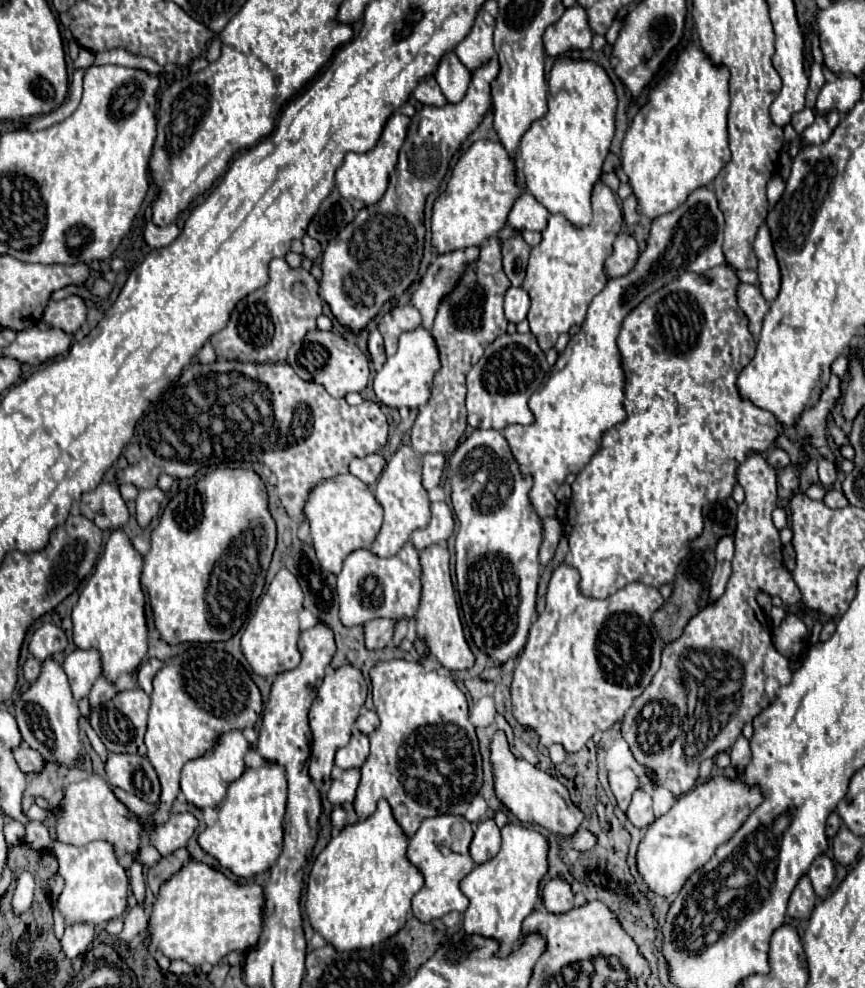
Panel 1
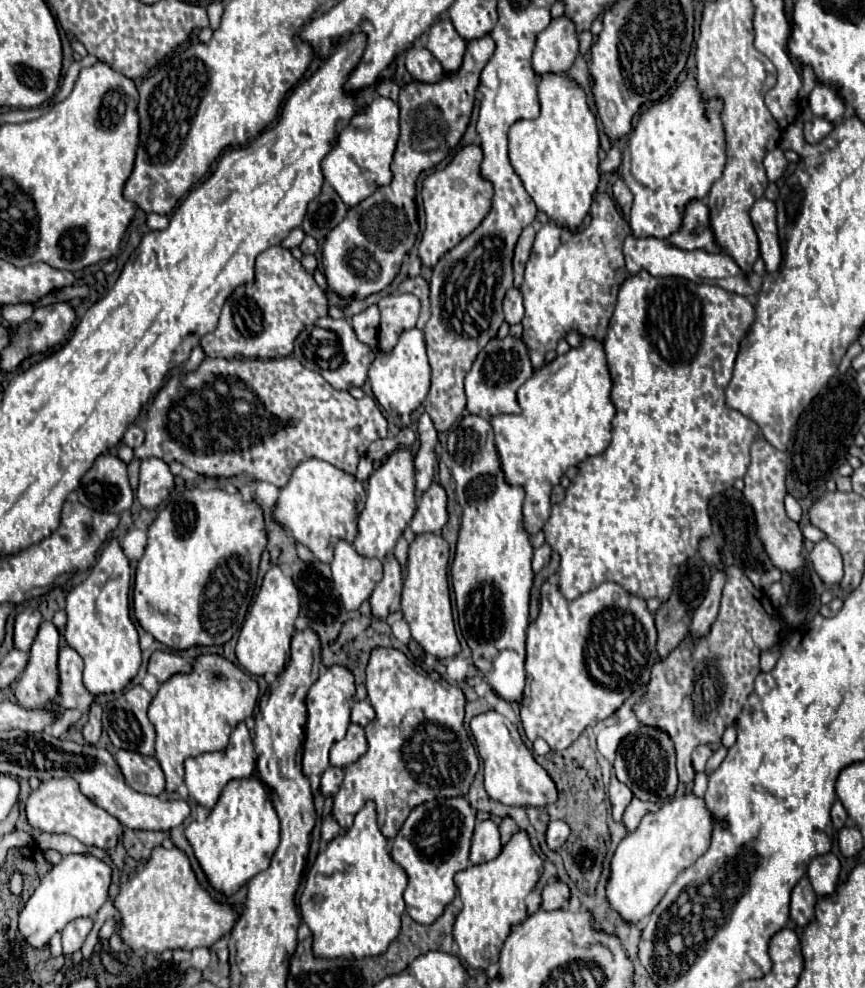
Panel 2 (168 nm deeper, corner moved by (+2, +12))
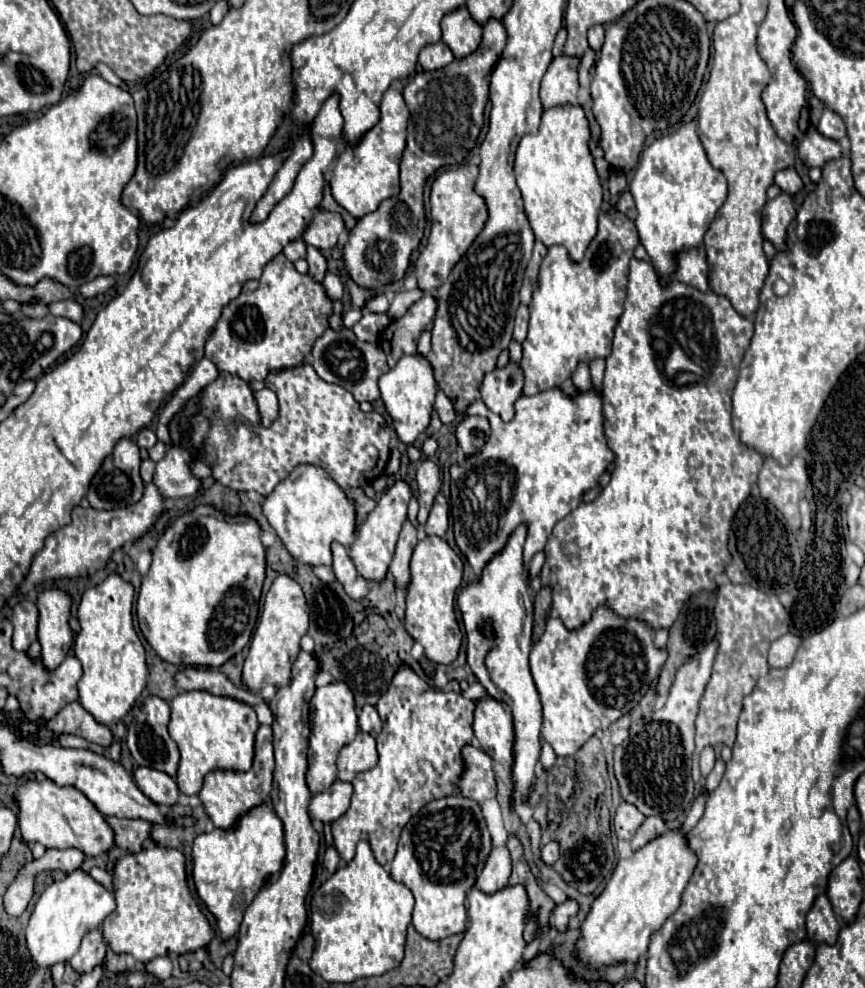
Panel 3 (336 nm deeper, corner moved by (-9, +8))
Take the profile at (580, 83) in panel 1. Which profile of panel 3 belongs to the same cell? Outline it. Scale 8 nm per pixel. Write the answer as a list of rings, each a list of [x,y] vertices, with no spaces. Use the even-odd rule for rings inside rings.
[[[560,104],[544,110],[538,134],[520,140],[514,162],[516,182],[532,230],[546,246],[562,244],[576,262],[598,232],[602,184],[590,152],[590,122],[580,104]]]

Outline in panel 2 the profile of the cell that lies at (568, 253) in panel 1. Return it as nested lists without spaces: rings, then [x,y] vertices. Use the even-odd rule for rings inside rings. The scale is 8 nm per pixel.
[[[595,194],[591,224],[583,232],[571,234],[551,222],[543,224],[537,232],[521,286],[525,304],[521,340],[531,354],[533,370],[545,366],[545,354],[555,350],[557,342],[565,338],[569,330],[577,330],[585,338],[605,338],[619,286],[627,278],[621,248],[629,234],[629,224],[621,218],[615,200],[607,194]]]

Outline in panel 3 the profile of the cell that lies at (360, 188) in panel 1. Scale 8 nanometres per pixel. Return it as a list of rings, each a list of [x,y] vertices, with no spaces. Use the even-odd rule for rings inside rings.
[[[388,90],[380,104],[380,120],[370,128],[354,146],[348,144],[336,158],[334,174],[330,178],[330,188],[336,202],[346,208],[354,218],[362,218],[374,212],[378,204],[400,192],[398,184],[398,164],[406,146],[406,122],[408,108],[398,90]]]

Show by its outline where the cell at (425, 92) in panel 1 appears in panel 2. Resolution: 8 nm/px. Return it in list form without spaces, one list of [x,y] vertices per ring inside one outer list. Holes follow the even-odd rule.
[[[425,46],[409,48],[405,54],[405,66],[415,80],[437,82],[439,78],[443,78],[441,62]]]

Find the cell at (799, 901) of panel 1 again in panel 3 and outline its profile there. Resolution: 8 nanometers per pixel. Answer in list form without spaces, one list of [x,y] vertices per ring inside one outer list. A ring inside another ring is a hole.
[[[820,894],[816,896],[812,908],[806,914],[806,930],[808,930],[808,938],[818,942],[818,944],[834,944],[838,938],[838,930],[840,930],[840,922],[836,920],[830,900]]]

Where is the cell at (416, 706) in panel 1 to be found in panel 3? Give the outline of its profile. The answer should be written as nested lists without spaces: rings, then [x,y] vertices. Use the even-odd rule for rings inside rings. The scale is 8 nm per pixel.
[[[396,676],[392,678],[386,694],[378,700],[376,708],[384,724],[382,732],[376,736],[376,748],[380,758],[374,768],[358,774],[352,780],[352,786],[354,786],[352,804],[346,810],[346,814],[332,824],[332,836],[334,836],[334,846],[340,852],[344,862],[350,862],[350,858],[354,858],[358,840],[366,838],[374,850],[376,860],[388,870],[396,854],[400,834],[404,826],[408,824],[408,820],[414,814],[418,814],[418,810],[424,808],[428,802],[460,792],[458,784],[466,768],[462,758],[462,748],[468,746],[474,736],[472,718],[474,718],[476,704],[458,692],[452,692],[452,690],[444,692],[438,688],[428,688],[424,694],[420,694],[418,704],[410,704],[410,696],[404,698],[404,692],[400,688],[400,678]]]

